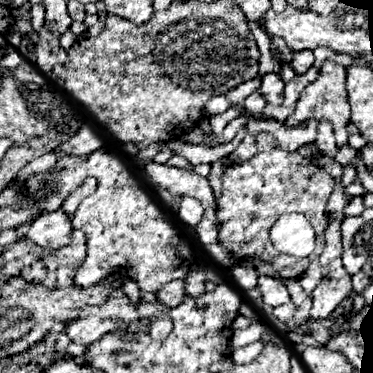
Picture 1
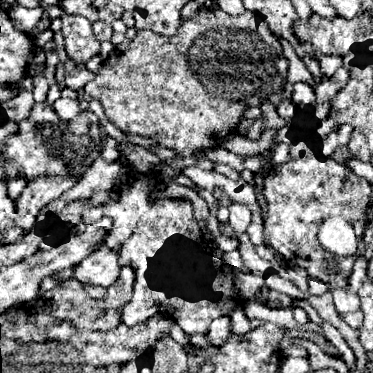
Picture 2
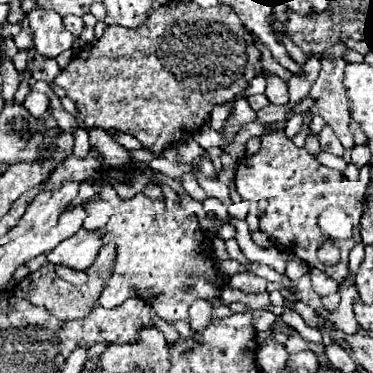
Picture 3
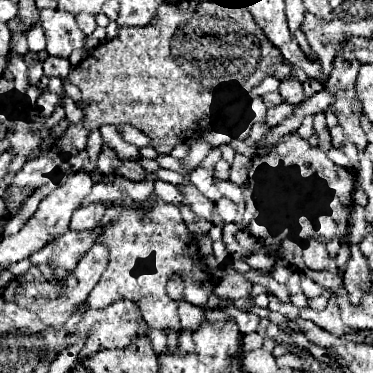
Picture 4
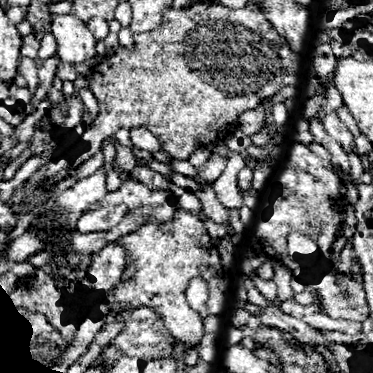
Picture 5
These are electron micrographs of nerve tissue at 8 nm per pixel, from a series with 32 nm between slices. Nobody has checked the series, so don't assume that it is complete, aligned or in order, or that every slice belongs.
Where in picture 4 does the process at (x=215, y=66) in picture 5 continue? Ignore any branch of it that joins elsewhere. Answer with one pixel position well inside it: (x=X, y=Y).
(x=167, y=79)

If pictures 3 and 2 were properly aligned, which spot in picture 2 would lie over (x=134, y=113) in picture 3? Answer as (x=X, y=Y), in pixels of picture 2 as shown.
(x=163, y=121)

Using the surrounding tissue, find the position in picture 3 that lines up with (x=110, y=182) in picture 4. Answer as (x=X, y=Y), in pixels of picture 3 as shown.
(x=97, y=184)

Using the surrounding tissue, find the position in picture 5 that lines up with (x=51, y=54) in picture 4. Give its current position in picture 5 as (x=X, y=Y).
(x=64, y=58)

